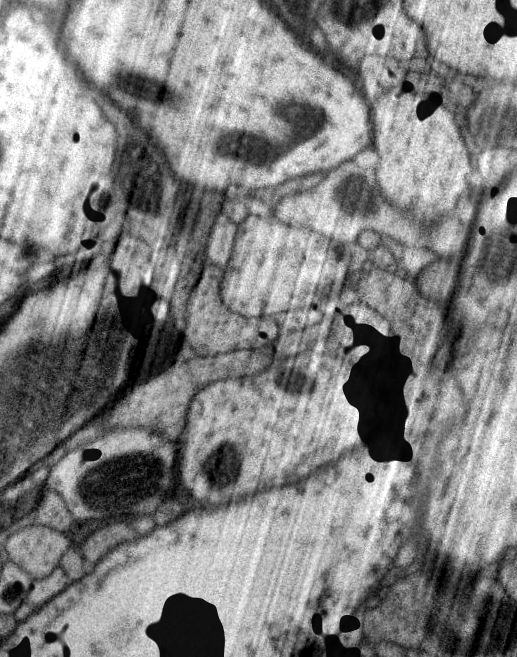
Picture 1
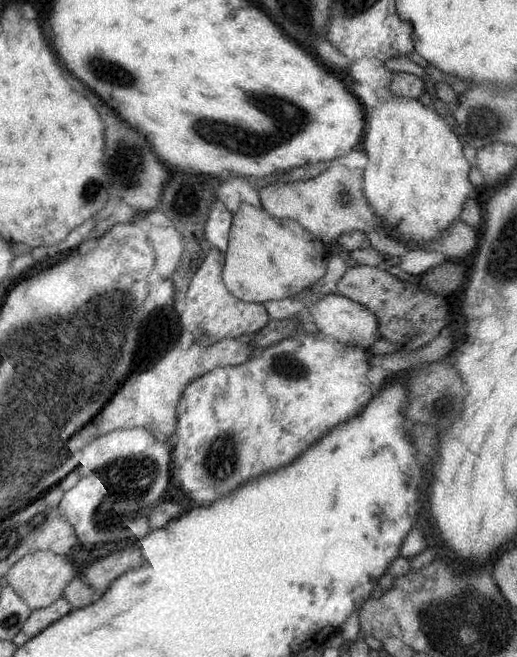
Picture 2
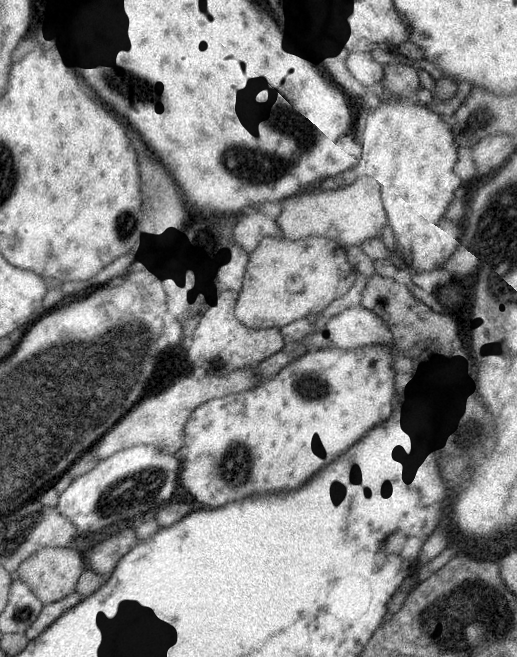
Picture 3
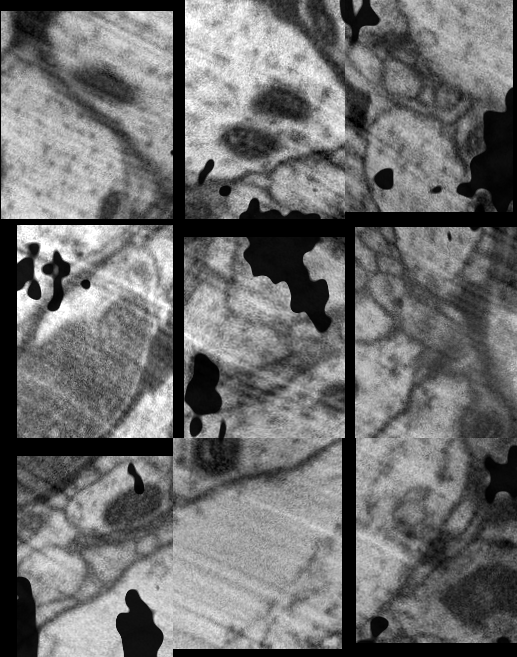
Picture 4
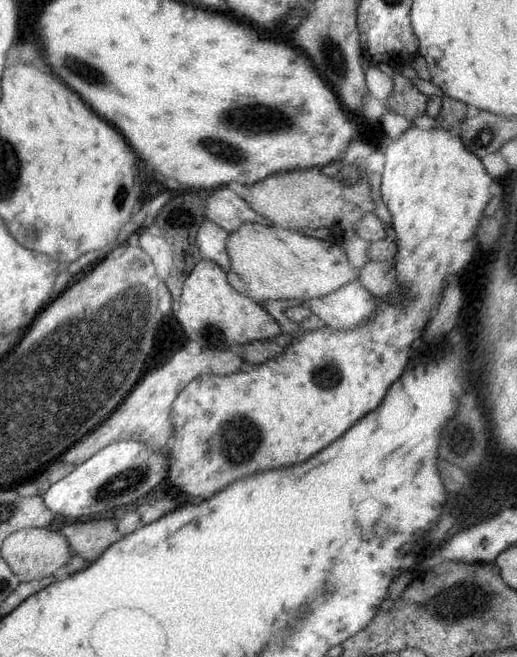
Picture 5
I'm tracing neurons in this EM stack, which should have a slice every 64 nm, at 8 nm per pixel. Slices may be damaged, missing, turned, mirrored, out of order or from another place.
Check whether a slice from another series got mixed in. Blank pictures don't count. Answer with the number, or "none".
none

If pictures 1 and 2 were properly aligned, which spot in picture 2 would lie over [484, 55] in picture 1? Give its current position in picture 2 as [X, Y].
[467, 51]

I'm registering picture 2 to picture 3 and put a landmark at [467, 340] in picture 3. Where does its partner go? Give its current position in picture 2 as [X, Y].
[459, 318]

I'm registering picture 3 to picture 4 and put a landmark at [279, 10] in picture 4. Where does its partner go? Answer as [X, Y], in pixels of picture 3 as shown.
[253, 4]

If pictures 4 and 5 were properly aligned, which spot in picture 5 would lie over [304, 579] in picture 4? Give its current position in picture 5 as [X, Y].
[302, 591]

